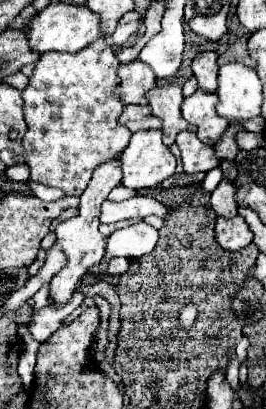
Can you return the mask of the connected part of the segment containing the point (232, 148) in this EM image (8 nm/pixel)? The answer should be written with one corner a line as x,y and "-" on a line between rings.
230,123
228,125
228,129
224,131
224,135
222,135
222,139
214,145
214,149
216,149
216,157
222,161
222,159
234,159
236,157
236,153
240,151
240,147
238,147
238,143
236,143
236,135
240,133
240,131
244,131
244,127
240,125
240,123

